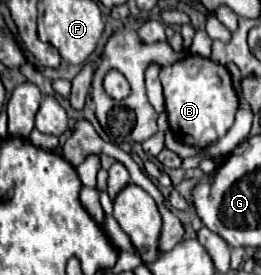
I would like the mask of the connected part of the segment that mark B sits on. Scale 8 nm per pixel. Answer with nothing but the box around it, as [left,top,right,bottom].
[159,55,239,149]

